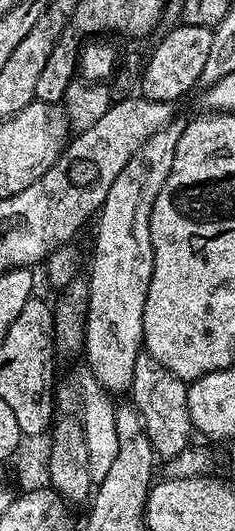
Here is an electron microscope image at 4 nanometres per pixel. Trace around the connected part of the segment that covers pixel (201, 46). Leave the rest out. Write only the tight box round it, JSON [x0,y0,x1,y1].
[141,25,213,104]

